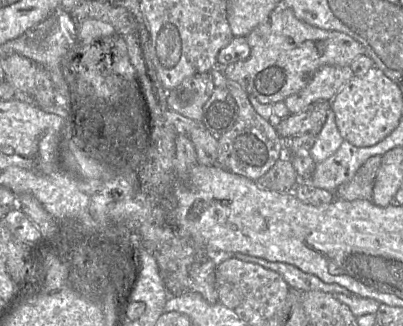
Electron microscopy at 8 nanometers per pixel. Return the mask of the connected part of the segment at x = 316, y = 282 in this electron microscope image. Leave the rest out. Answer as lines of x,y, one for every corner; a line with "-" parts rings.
212,250
207,252
207,257
213,259
217,264
228,258
236,258
246,262
256,263
264,268
277,272
289,285
300,291
322,291
331,294
349,295
351,292
336,283
325,283
317,276
305,273
294,265
283,262
272,262
263,258
246,255
240,252
222,252

